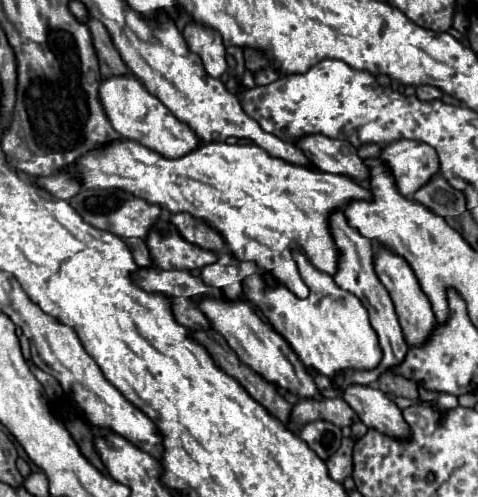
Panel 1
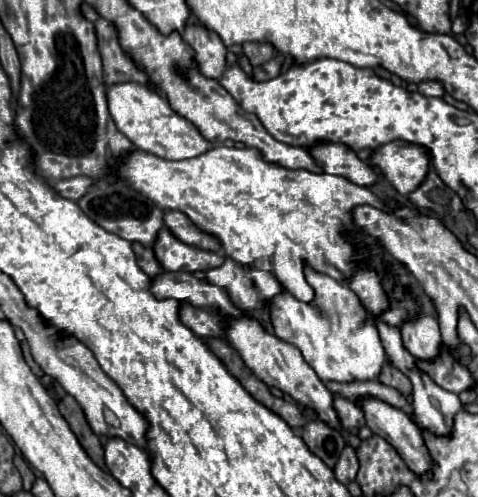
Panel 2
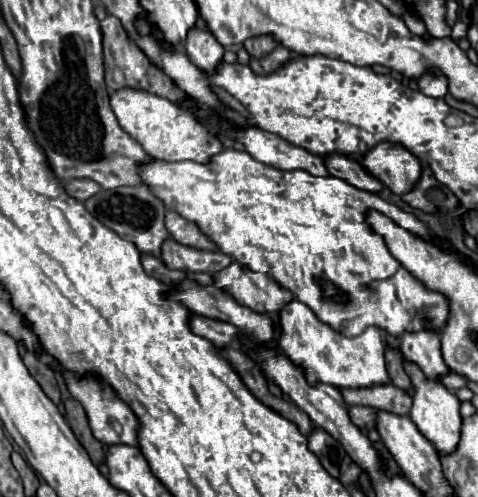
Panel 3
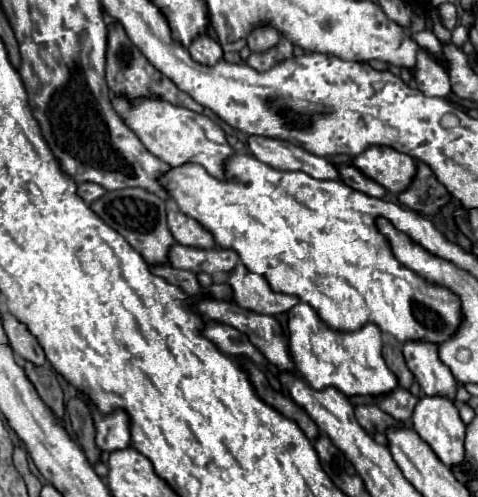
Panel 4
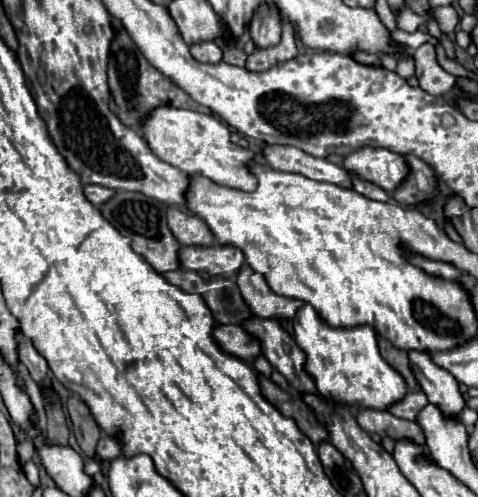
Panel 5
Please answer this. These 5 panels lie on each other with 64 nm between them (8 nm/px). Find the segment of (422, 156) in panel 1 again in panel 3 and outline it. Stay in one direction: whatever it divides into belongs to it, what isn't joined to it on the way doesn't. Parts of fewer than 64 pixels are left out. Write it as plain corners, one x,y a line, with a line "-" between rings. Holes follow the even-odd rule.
394,142
374,146
370,152
366,152
362,164
368,168
368,172
372,172
372,176
400,196
410,192
422,174
420,160
408,148

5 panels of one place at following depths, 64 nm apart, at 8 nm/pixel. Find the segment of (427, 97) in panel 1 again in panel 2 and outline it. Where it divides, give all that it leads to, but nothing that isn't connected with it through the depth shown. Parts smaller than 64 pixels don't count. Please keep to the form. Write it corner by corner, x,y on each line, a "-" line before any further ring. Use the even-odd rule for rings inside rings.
420,82
418,84
418,92
422,96
442,96
444,88
440,82

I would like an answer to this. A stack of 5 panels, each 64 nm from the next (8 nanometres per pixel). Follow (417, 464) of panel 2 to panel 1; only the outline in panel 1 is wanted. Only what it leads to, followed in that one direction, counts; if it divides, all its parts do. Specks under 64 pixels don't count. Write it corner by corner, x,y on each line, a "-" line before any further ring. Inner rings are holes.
348,384
342,388
342,398
368,428
376,428
392,438
408,436
408,426
404,424
400,408
380,388

